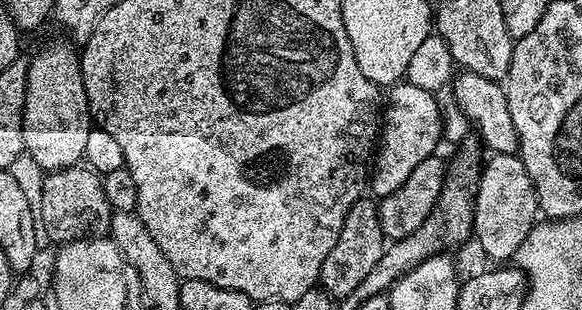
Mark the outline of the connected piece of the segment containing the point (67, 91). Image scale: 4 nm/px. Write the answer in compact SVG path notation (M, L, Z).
M69 40L66 41L54 41L44 46L34 58L29 58L26 70L22 143L28 157L30 153L42 171L67 169L79 164L84 158L84 146L92 127L80 53Z

